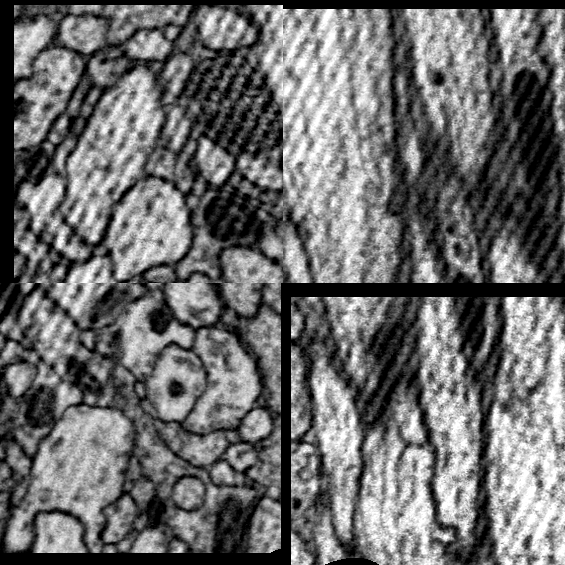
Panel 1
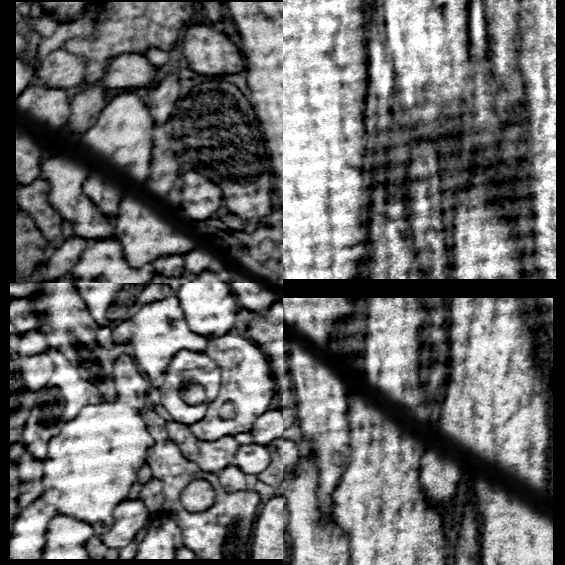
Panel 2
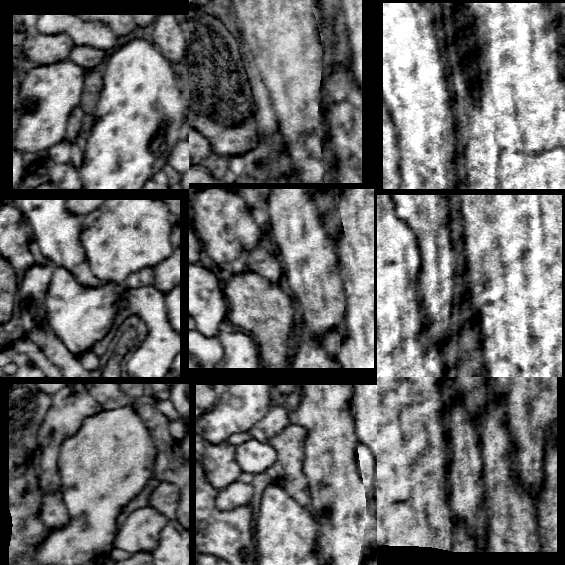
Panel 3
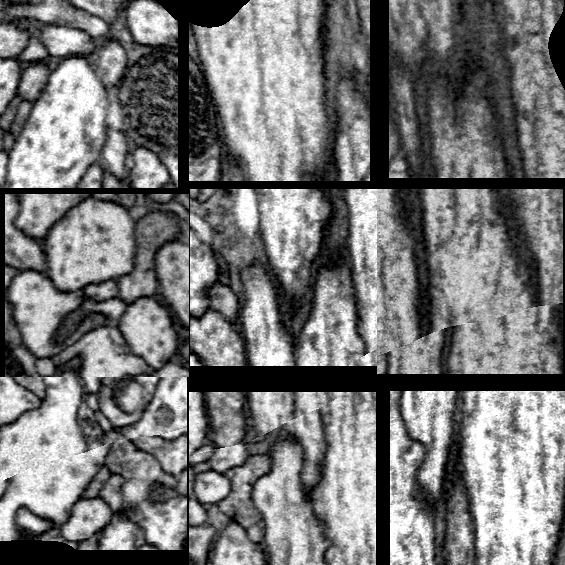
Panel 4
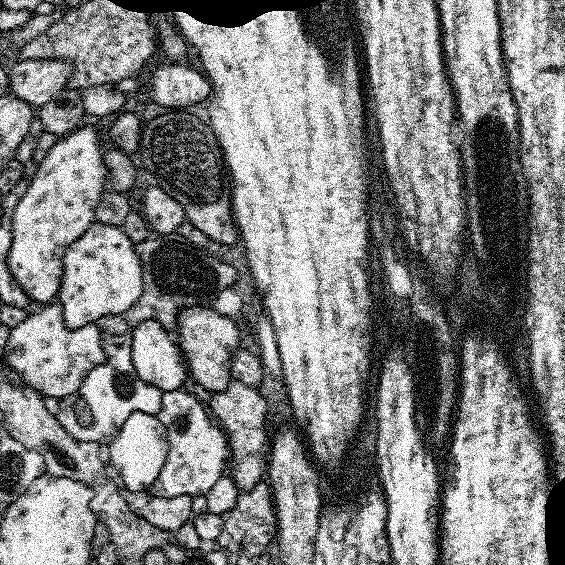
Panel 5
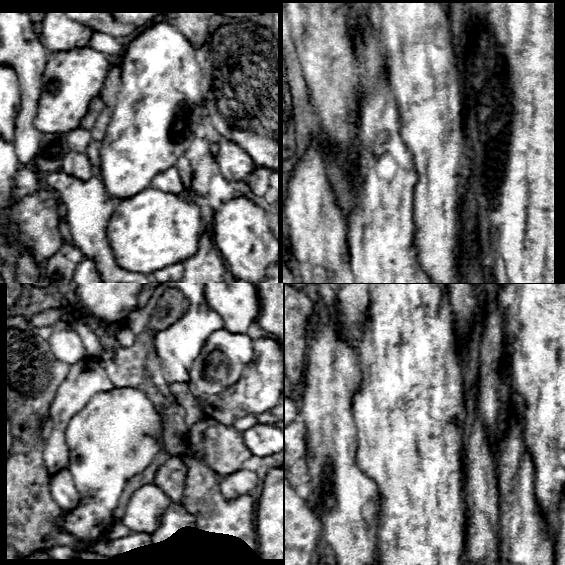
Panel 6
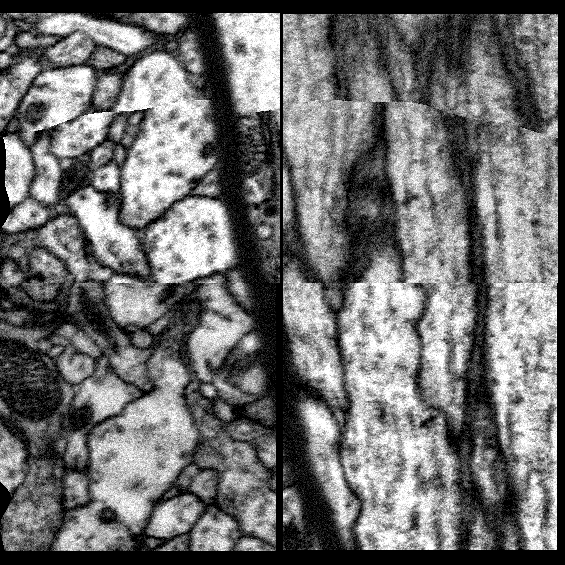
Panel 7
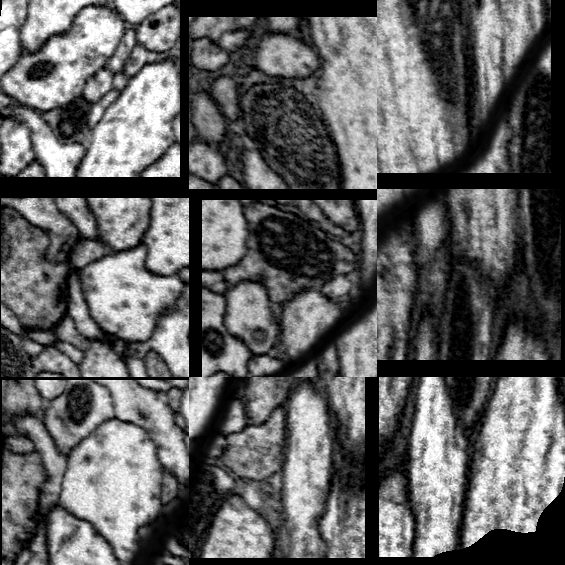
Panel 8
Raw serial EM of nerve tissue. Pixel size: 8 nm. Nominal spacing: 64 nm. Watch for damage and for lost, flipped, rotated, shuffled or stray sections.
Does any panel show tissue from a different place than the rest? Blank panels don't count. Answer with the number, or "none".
none

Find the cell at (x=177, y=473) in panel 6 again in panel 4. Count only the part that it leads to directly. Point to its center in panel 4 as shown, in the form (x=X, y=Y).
(x=113, y=493)

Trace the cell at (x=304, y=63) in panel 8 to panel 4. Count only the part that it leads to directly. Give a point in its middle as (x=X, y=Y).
(x=151, y=23)

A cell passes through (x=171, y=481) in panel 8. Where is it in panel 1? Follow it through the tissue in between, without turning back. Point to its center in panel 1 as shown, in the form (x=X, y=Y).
(x=134, y=473)

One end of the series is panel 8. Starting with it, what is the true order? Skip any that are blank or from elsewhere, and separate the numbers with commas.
8, 5, 1, 2, 4, 7, 3, 6

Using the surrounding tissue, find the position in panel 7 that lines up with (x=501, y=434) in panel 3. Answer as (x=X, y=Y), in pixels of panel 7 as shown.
(x=518, y=496)

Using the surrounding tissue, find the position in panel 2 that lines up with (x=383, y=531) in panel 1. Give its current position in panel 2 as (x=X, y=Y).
(x=365, y=526)

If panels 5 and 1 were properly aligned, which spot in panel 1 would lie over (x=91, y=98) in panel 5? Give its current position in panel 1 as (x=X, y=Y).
(x=143, y=46)

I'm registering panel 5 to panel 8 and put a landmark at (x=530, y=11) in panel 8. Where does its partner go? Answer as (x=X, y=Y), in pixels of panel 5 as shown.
(x=422, y=34)

